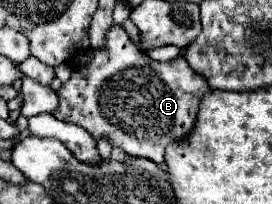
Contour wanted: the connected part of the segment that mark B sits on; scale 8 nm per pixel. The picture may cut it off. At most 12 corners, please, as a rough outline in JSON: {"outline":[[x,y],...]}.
{"outline":[[112,26],[54,116],[164,164],[212,88]]}

